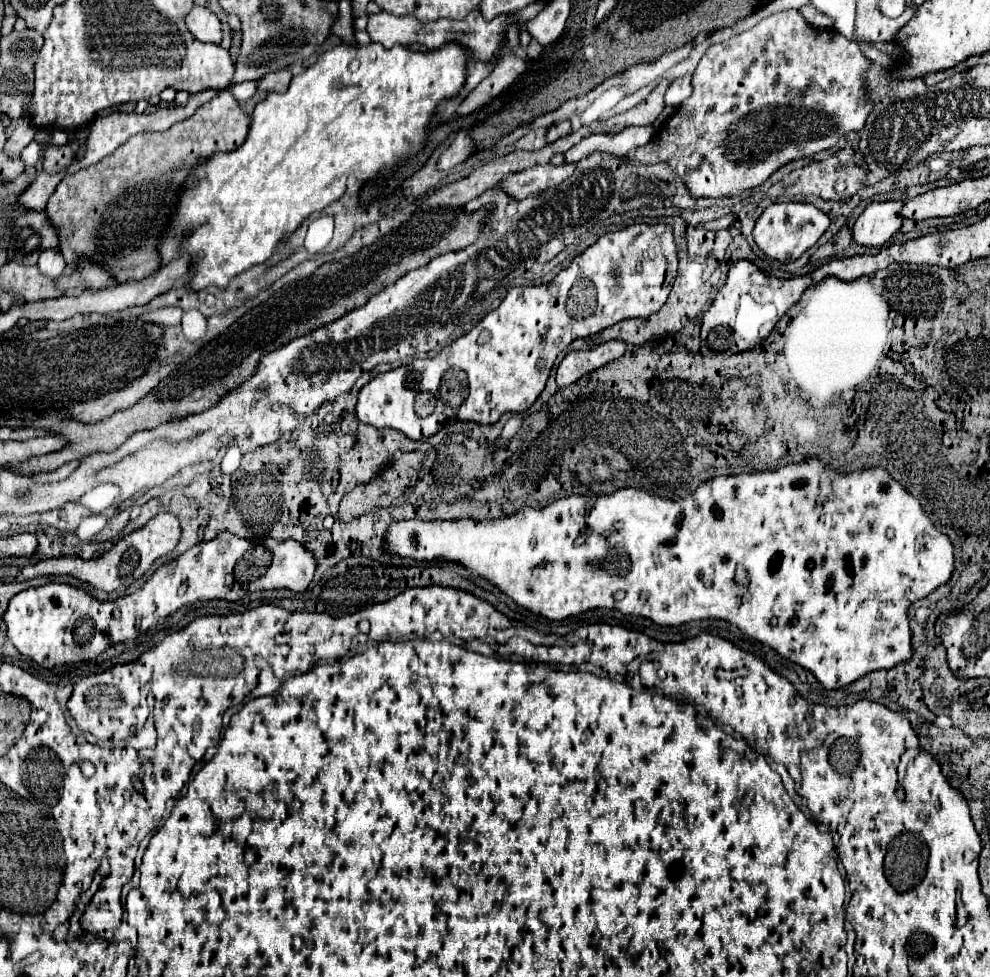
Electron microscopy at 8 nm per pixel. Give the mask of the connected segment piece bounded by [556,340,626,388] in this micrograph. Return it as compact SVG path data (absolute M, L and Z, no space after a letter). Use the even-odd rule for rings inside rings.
M608 340L590 350L570 352L558 366L556 382L560 388L570 386L584 374L590 374L592 370L598 370L608 362L620 358L624 352L626 352L626 342L620 342L620 340Z

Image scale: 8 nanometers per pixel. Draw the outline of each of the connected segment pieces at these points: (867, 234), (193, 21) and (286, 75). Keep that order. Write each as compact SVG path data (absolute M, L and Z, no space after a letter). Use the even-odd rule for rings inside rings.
M872 202L854 224L854 240L862 246L882 246L886 244L902 226L902 210L904 202Z
M194 6L186 14L186 26L188 30L200 40L200 42L214 42L220 44L222 40L222 24L208 8Z
M280 70L276 74L268 74L262 80L258 80L258 90L260 92L286 92L290 80L292 80L290 70Z

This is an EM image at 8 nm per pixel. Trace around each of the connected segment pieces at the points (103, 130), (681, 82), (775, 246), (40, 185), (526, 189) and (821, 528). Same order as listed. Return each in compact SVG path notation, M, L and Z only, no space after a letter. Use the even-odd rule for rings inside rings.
M204 90L204 92L198 92L198 94L190 94L188 102L184 108L158 108L154 112L148 112L148 114L136 114L136 112L130 112L130 114L124 114L124 112L114 112L106 118L98 118L92 128L90 128L90 136L88 136L88 142L86 142L86 158L84 160L76 160L72 162L72 170L68 170L68 174L74 174L90 164L96 164L98 160L102 160L104 156L112 154L120 144L124 144L130 136L134 134L142 134L142 132L162 132L162 130L168 130L172 124L180 122L180 120L186 120L190 118L202 104L206 104L208 100L212 100L216 94L220 94L220 90Z
M692 72L674 80L666 90L666 106L678 106L692 94Z
M788 202L788 204L770 204L754 226L754 240L758 248L780 262L794 262L800 254L804 254L810 246L818 242L818 238L828 230L830 218L812 204Z
M40 172L34 176L32 184L22 192L20 196L20 204L28 210L44 210L48 198L54 194L58 182L64 178L66 174L48 174L48 172Z
M562 164L562 166L532 166L522 172L512 172L506 178L498 182L498 188L504 190L512 200L522 200L532 194L538 194L540 190L548 190L564 182L576 164Z
M804 458L802 462L794 462L794 464L788 464L788 466L782 466L778 470L766 470L766 472L752 472L752 474L738 474L738 476L714 476L714 478L708 478L706 482L702 482L692 494L688 494L686 498L680 498L678 502L674 500L664 500L656 494L648 494L646 490L638 490L638 488L622 488L622 490L614 490L612 494L602 494L602 496L566 496L566 498L560 498L560 500L554 500L552 504L544 506L544 508L532 508L532 506L526 506L518 512L512 512L504 518L496 518L496 520L472 520L472 518L460 518L460 520L398 520L398 522L390 522L384 538L382 538L382 550L386 554L398 554L402 558L412 558L412 560L420 560L420 562L432 562L432 560L444 560L444 562L454 562L454 564L460 564L464 566L468 572L474 572L478 578L484 578L488 580L490 584L494 584L500 592L504 592L506 596L510 596L518 606L534 612L534 614L540 614L544 618L550 618L550 620L564 620L568 616L574 616L574 614L580 614L580 612L586 612L586 610L594 610L594 608L616 608L624 614L634 614L634 616L644 616L644 618L650 618L654 620L656 624L664 624L664 626L678 626L678 624L684 624L684 622L692 622L692 620L712 620L712 618L718 618L718 620L726 620L730 624L736 624L744 634L748 634L750 638L756 638L764 644L768 644L770 648L778 650L784 658L790 658L794 660L796 664L800 664L802 668L810 670L818 682L824 686L824 688L842 688L842 686L848 686L852 682L856 682L858 678L862 678L864 674L868 672L874 672L874 670L880 670L880 668L894 668L898 664L904 664L904 662L910 662L912 658L912 632L910 632L910 622L908 622L908 608L910 604L914 604L916 600L922 600L926 598L928 594L932 594L938 586L946 584L954 572L954 546L950 542L950 538L946 534L942 534L928 518L928 514L922 510L922 504L918 498L914 498L908 490L904 490L904 486L900 482L896 482L882 466L874 466L874 468L866 468L866 470L856 470L856 472L848 472L848 474L842 474L842 472L836 472L832 470L828 464L822 464L818 458ZM668 518L694 518L690 524L676 524L674 532L668 536Z

